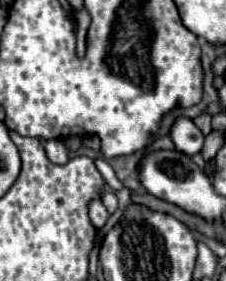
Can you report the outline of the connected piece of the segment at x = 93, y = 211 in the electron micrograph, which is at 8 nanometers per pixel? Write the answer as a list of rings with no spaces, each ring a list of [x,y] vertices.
[[[96,199],[96,203],[92,203],[92,207],[88,207],[90,209],[90,219],[92,219],[92,225],[96,227],[96,229],[102,229],[104,227],[104,223],[108,221],[108,211],[106,211],[106,207],[104,207],[104,203],[100,201],[100,199]]]

